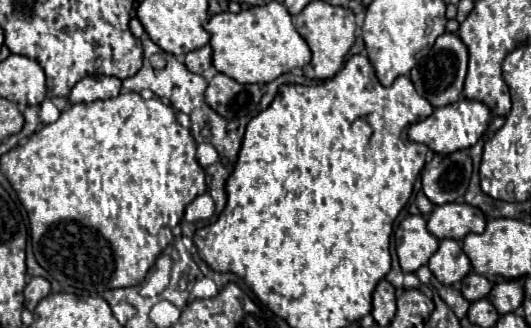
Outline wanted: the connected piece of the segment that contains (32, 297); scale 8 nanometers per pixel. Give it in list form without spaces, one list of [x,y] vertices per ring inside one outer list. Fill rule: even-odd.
[[[32,277],[24,289],[24,307],[28,311],[34,311],[40,299],[44,299],[50,293],[50,283],[44,277]]]

